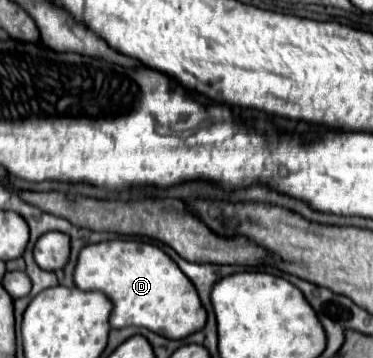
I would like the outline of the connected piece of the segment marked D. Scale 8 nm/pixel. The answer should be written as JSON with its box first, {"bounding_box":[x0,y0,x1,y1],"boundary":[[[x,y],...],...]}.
{"bounding_box":[74,240,206,340],"boundary":[[[108,240],[108,242],[88,244],[82,248],[78,256],[74,282],[80,290],[100,290],[112,298],[114,302],[114,310],[110,316],[112,328],[144,326],[166,338],[180,340],[180,338],[186,338],[188,334],[202,330],[206,324],[206,310],[200,304],[194,284],[182,274],[182,270],[178,270],[178,264],[154,244],[146,244],[138,240]]]}

